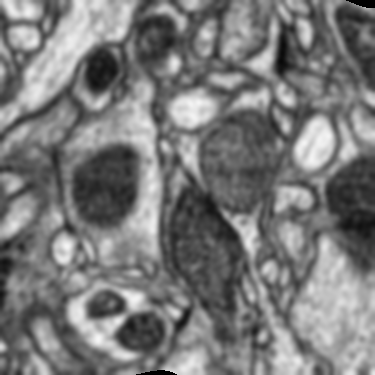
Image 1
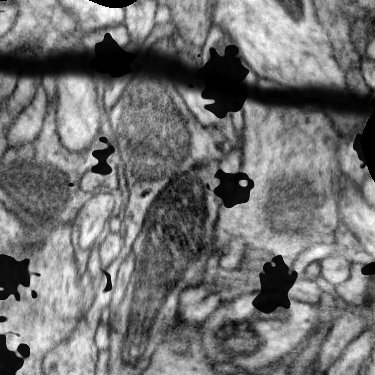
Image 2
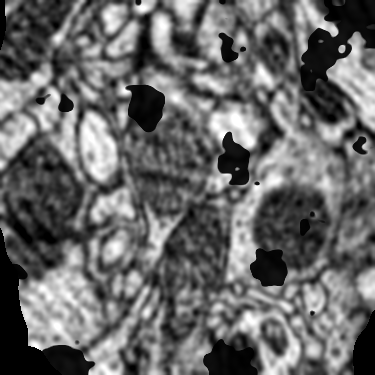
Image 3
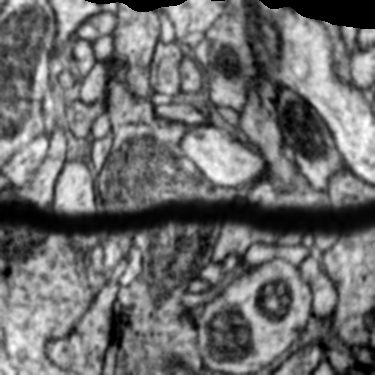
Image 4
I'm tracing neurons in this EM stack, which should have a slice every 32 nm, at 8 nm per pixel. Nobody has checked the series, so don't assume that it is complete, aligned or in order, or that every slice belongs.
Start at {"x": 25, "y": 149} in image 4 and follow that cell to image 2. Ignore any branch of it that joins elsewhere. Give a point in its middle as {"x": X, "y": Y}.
{"x": 27, "y": 128}

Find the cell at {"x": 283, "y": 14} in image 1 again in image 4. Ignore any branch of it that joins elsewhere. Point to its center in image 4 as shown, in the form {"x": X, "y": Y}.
{"x": 101, "y": 49}

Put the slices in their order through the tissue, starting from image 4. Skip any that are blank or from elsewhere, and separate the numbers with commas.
4, 3, 1, 2

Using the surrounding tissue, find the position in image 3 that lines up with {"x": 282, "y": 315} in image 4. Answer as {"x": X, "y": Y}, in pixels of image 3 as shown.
{"x": 281, "y": 352}

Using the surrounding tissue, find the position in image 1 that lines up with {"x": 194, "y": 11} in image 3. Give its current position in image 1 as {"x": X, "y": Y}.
{"x": 256, "y": 16}

